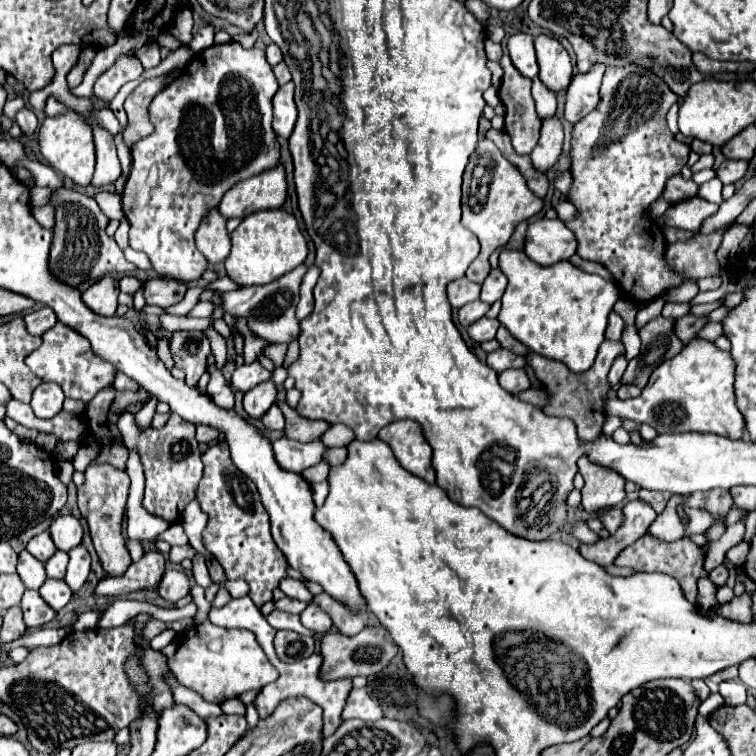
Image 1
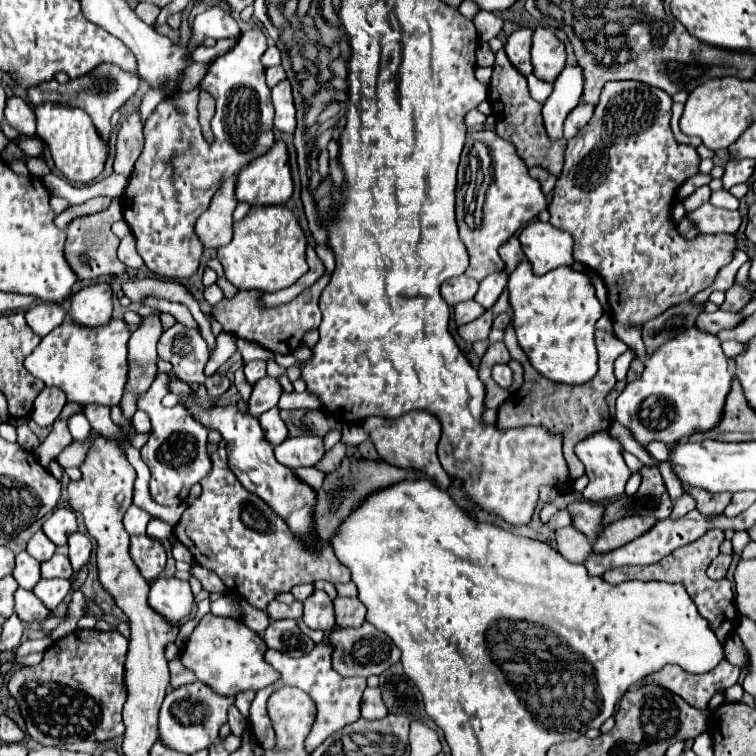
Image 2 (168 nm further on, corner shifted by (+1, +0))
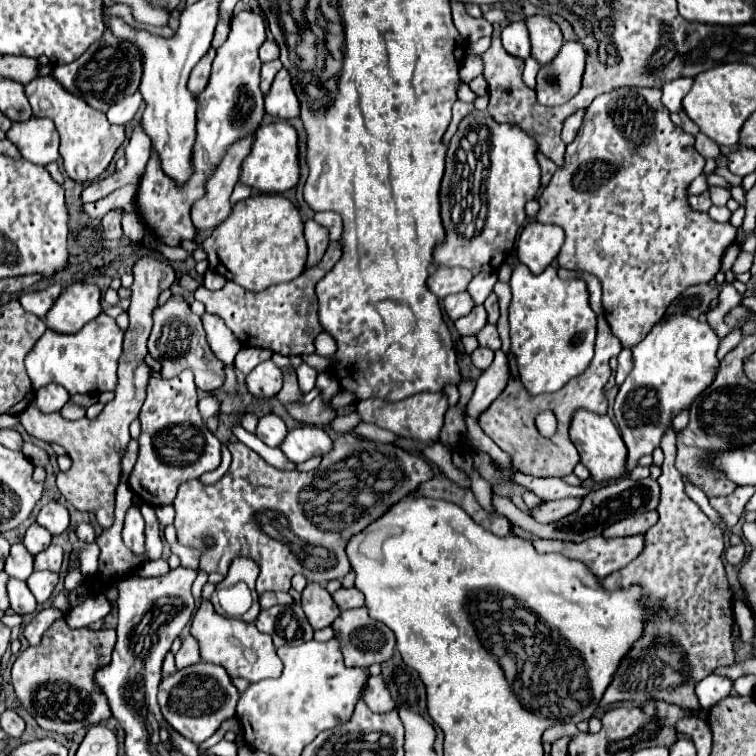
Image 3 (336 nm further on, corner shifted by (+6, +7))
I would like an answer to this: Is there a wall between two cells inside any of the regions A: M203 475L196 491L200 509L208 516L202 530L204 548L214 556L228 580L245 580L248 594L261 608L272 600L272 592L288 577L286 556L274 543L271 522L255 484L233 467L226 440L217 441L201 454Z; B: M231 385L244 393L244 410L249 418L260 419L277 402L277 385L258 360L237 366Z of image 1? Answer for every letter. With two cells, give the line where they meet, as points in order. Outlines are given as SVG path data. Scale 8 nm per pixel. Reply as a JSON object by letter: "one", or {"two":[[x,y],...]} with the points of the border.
{"A":"one","B":{"two":[[271,379],[261,381],[244,393]]}}

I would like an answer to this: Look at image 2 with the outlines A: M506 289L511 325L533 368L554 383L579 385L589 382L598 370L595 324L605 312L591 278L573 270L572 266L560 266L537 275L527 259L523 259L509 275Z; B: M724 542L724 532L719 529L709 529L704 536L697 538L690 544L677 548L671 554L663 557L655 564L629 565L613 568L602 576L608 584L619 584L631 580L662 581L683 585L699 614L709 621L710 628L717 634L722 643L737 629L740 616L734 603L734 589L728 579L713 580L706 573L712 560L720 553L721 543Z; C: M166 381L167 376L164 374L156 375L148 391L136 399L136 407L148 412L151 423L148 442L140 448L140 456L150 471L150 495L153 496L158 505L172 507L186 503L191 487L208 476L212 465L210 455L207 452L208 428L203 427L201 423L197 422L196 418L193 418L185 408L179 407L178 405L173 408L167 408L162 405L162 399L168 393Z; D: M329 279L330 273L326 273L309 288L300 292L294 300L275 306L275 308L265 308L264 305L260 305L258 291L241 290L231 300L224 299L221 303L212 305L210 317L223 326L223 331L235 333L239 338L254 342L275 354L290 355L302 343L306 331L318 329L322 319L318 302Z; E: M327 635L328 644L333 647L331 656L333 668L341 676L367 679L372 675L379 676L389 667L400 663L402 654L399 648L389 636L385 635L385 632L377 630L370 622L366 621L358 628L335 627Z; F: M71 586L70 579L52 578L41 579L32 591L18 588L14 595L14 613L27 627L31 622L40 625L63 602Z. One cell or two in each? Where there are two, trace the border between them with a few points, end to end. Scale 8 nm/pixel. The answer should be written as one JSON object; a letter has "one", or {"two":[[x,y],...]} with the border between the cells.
{"A":"one","B":"one","C":"one","D":"one","E":"one","F":{"two":[[32,590],[32,593],[50,611]]}}

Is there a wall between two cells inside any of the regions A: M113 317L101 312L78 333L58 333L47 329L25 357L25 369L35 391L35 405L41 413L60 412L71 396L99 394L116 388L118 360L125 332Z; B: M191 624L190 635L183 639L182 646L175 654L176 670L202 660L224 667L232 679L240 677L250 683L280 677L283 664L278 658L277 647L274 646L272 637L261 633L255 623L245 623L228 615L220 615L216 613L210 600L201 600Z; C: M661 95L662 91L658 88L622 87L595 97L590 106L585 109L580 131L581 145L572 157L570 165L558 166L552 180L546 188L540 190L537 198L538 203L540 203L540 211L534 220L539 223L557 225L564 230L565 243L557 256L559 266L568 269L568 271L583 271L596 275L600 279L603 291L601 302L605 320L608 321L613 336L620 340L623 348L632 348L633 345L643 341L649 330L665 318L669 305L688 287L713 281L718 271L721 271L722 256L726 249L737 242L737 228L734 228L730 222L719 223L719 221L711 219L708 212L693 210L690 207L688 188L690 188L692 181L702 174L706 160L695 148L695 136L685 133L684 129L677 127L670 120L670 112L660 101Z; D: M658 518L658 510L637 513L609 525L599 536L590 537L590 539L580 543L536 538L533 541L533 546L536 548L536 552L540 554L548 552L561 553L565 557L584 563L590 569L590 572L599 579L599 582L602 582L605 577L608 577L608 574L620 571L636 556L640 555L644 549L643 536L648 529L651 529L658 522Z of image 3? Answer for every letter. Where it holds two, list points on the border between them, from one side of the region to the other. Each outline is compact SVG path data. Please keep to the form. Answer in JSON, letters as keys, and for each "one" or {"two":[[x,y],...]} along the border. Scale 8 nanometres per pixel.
{"A":{"two":[[35,392],[45,384],[55,382],[70,396]]},"B":{"two":[[190,634],[198,643],[201,659]]},"C":"one","D":{"two":[[601,534],[605,537],[643,535]]}}

